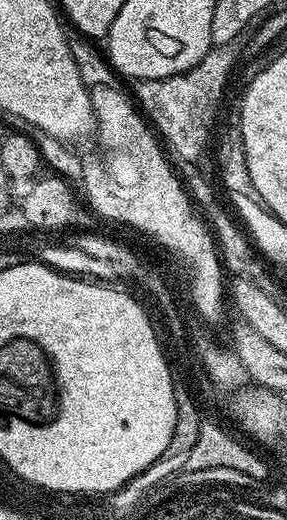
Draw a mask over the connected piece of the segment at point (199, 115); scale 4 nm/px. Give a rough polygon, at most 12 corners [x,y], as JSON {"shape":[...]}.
{"shape":[[211,46],[195,67],[133,80],[161,142],[198,161],[238,59]]}

